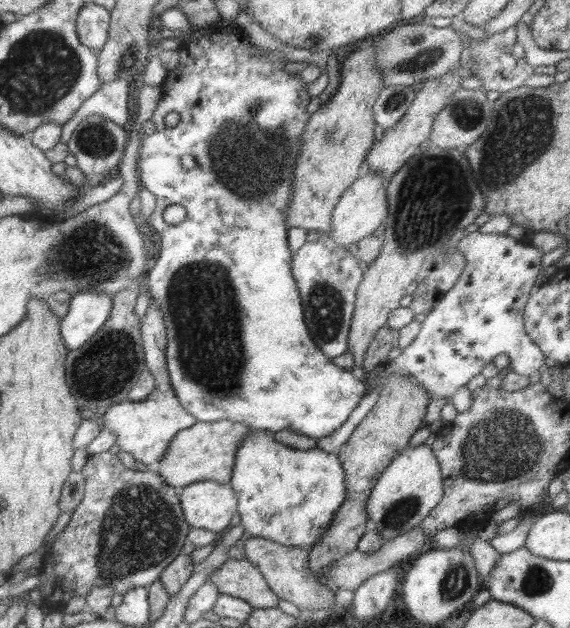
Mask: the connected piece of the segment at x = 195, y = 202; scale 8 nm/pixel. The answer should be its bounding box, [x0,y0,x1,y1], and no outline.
[137,23,365,438]

